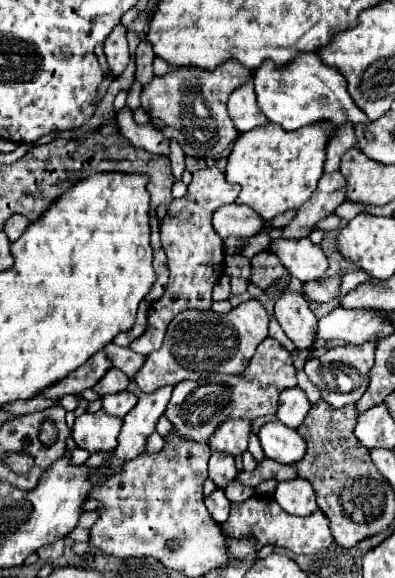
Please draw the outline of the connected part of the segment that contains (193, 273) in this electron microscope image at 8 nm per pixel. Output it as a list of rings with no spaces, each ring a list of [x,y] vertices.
[[[203,169],[193,173],[193,181],[187,187],[187,195],[181,199],[173,199],[169,203],[169,211],[161,221],[161,245],[167,255],[169,265],[169,283],[165,295],[151,303],[149,307],[149,323],[147,333],[135,339],[129,347],[141,355],[151,355],[163,345],[165,331],[175,315],[185,309],[211,309],[211,291],[217,279],[223,273],[223,239],[215,233],[211,225],[211,215],[217,207],[235,203],[239,195],[239,185],[231,185],[225,181],[225,175],[215,169]]]

